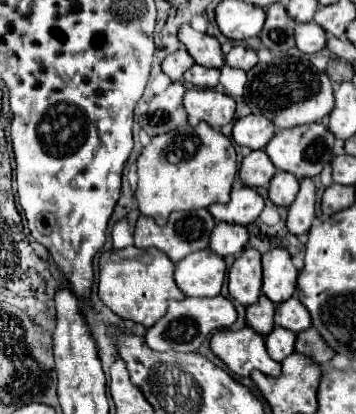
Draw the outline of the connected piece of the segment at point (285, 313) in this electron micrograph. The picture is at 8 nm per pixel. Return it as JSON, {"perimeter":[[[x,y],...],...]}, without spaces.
{"perimeter":[[[292,296],[290,300],[286,302],[280,302],[276,306],[276,312],[274,312],[274,322],[286,330],[292,330],[292,332],[302,332],[306,328],[312,326],[310,322],[310,314],[308,310],[302,306],[302,302],[298,302],[298,296]]]}

